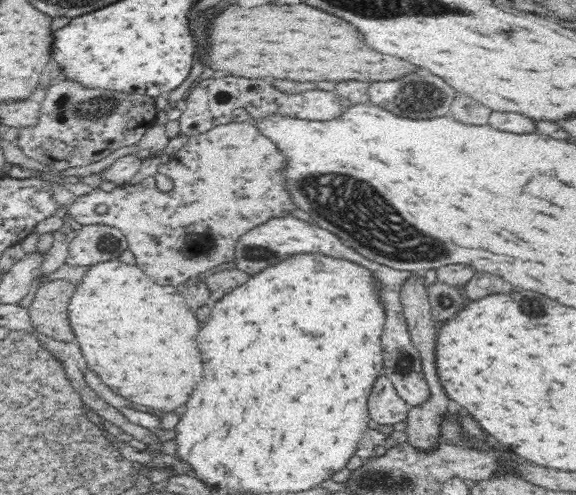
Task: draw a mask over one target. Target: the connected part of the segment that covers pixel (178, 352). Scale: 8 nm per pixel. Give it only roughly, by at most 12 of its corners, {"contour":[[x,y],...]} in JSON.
{"contour":[[119,259],[68,301],[87,365],[148,411],[201,381],[178,287]]}

